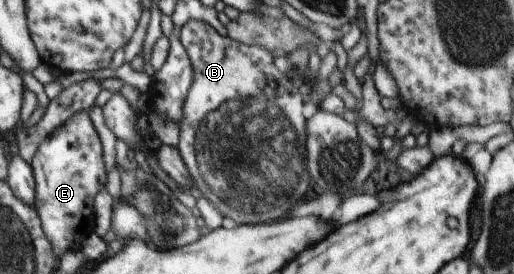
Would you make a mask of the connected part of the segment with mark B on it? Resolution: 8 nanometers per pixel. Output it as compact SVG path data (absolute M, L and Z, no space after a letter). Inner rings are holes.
M206 19L188 21L180 35L193 65L193 82L182 106L177 148L196 191L211 201L220 215L236 223L274 223L304 197L306 189L312 190L307 199L314 199L314 183L310 185L310 175L304 167L307 119L302 109L306 103L291 79L276 67L272 52L223 36Z

